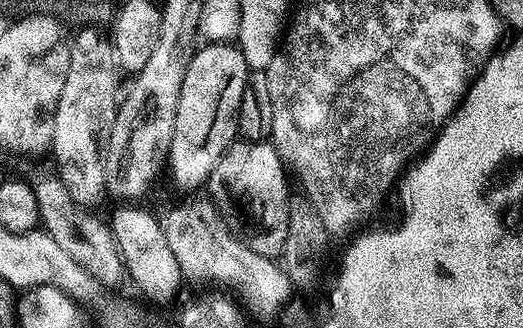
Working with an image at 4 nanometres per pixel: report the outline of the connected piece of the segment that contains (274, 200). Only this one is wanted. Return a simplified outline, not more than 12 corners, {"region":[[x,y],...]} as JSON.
{"region":[[235,140],[209,197],[252,252],[288,240],[284,159],[269,141]]}

